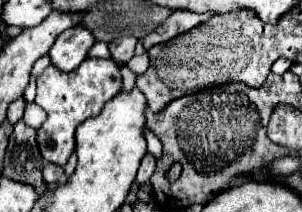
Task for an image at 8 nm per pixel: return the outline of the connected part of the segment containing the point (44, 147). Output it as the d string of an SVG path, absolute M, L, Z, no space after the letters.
M87 58L73 72L55 72L53 66L45 68L45 72L37 78L37 98L35 102L47 112L47 120L37 130L37 144L41 156L57 166L67 164L69 156L75 150L75 128L87 118L95 118L103 104L117 96L121 90L121 74L119 66L111 60Z

